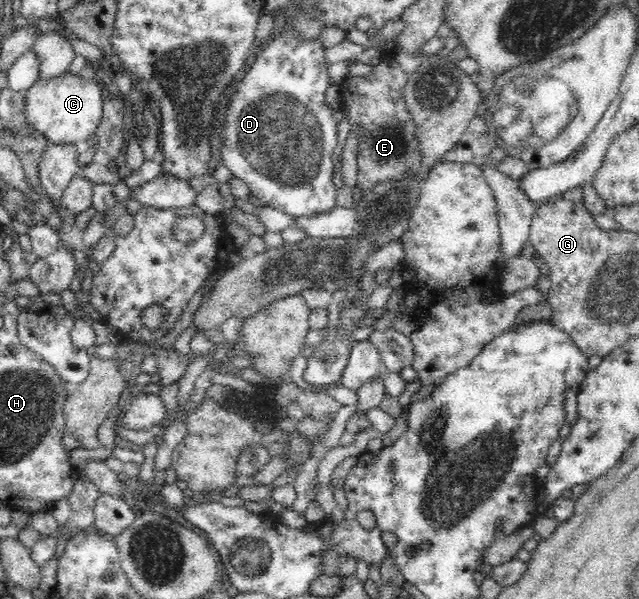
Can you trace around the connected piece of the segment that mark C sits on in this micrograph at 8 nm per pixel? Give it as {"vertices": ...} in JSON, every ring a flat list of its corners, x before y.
{"vertices":[[66,72,48,80,39,80,28,89,26,96,26,118,50,143,76,145,90,142,103,116,104,92,97,79,86,80,80,75]]}

